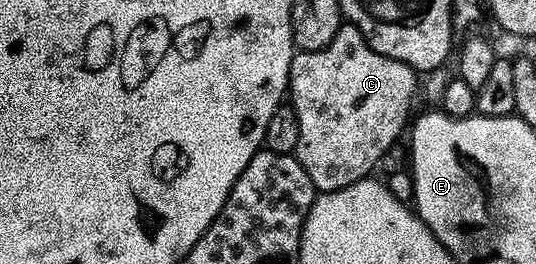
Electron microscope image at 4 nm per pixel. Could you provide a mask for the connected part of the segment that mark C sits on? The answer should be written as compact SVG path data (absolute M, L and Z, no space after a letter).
M348 23L342 24L342 29L337 34L328 38L327 44L321 49L310 49L308 51L297 51L293 54L293 62L289 68L290 76L289 87L287 90L291 100L292 109L297 116L298 123L298 145L295 150L297 162L303 167L303 171L307 171L307 175L311 179L314 190L321 193L333 193L336 189L347 187L356 181L364 181L370 176L369 173L381 161L381 156L392 147L397 141L397 136L401 133L401 128L410 120L409 108L413 105L413 92L417 89L418 74L409 65L405 65L402 61L391 59L387 55L379 55L365 41L365 37L361 32Z

